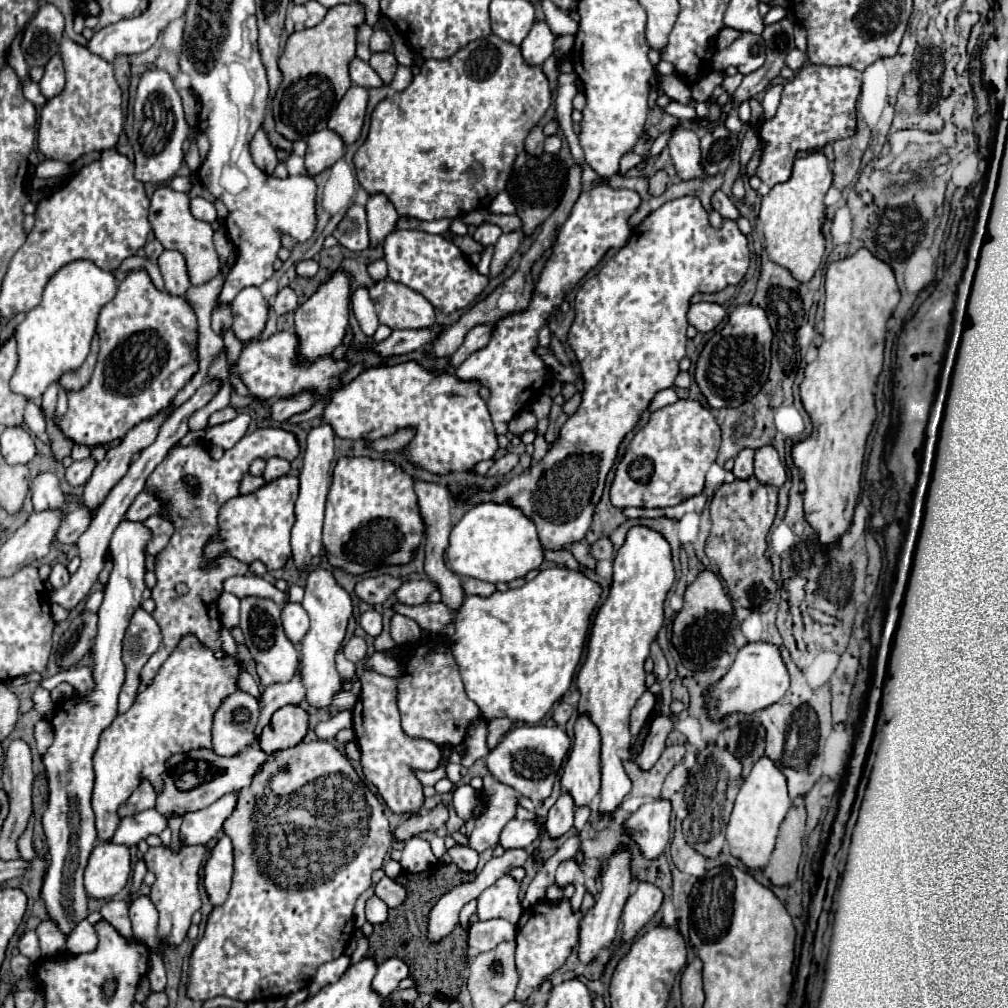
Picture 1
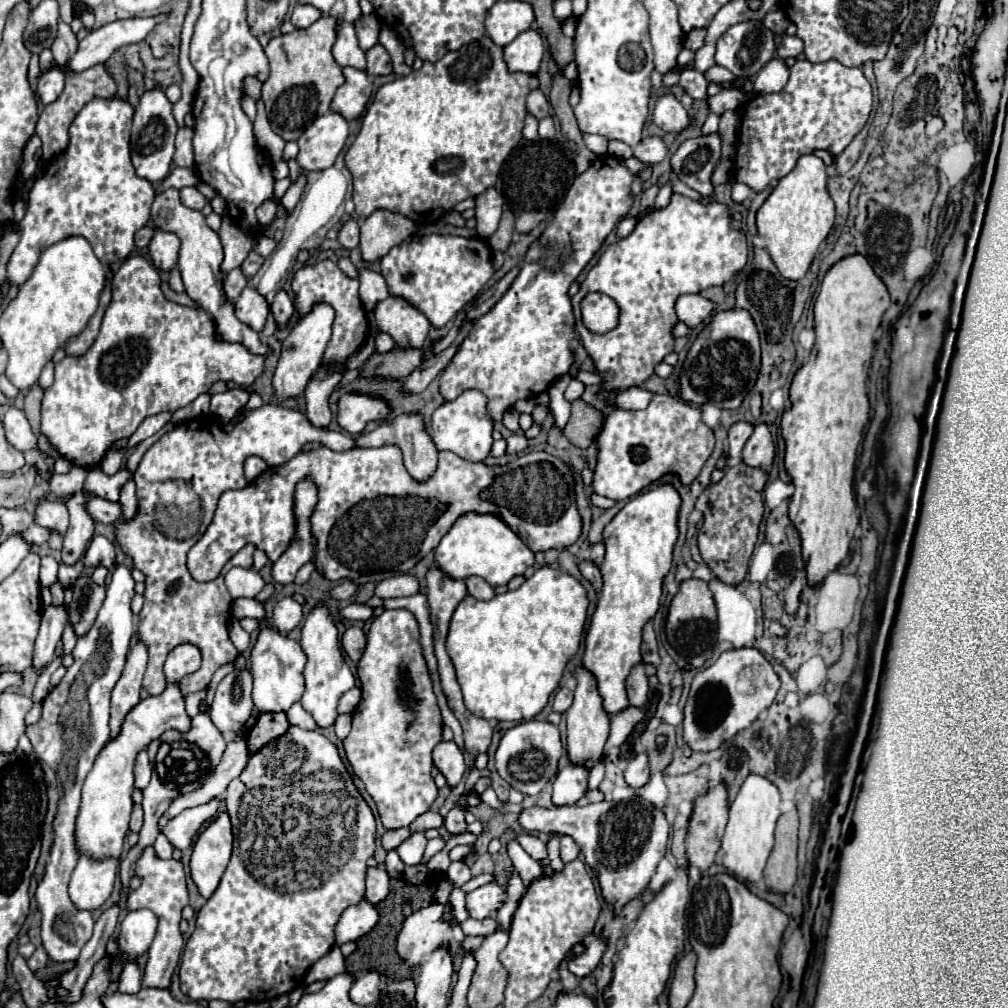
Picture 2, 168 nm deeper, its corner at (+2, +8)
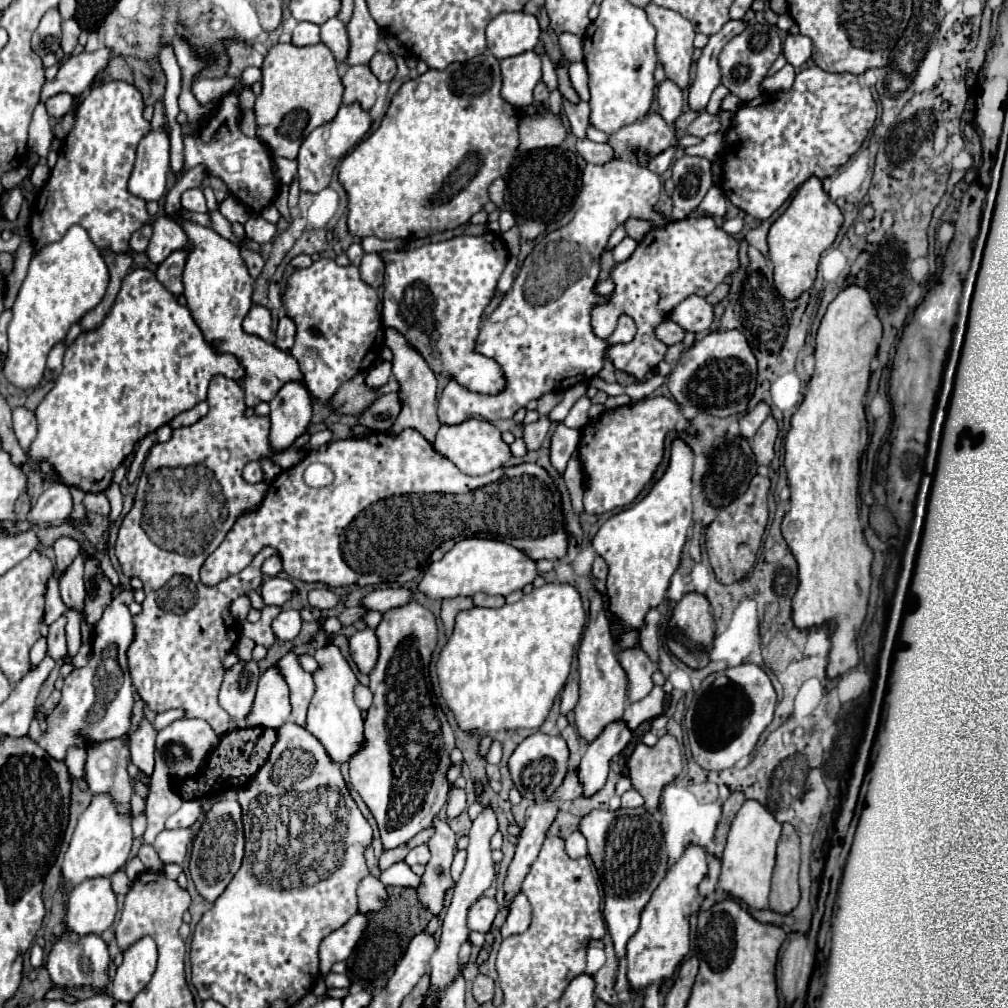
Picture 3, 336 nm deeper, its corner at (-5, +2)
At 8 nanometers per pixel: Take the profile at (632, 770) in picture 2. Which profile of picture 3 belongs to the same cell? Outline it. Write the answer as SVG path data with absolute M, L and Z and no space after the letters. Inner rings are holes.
M630 789L630 791L626 791L626 793L622 795L622 807L634 809L634 807L642 807L642 805L644 805L644 801L642 801L642 795L640 795L638 791Z

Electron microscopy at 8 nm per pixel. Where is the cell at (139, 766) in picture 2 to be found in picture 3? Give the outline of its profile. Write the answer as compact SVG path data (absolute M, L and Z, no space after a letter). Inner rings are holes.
M142 717L138 729L130 735L130 757L134 765L148 775L154 771L154 739L156 729L146 717Z

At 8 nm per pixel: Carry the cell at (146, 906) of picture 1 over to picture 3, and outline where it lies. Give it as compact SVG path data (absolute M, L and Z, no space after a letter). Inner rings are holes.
M144 937L124 953L124 963L116 969L112 981L112 997L130 1003L150 981L156 969L156 945L152 937Z

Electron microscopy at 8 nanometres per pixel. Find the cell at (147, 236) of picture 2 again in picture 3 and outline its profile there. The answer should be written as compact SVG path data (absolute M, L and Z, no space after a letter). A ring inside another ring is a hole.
M150 223L142 225L142 227L130 237L130 247L132 247L132 251L144 253L144 251L146 251L146 245L148 245L148 241L150 241L150 233L152 233Z

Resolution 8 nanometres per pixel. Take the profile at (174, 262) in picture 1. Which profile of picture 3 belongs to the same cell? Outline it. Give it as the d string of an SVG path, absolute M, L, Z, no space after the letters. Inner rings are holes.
M160 215L152 223L152 239L148 243L146 255L152 263L162 263L174 249L182 249L188 243L188 235L184 233L182 225L166 215Z

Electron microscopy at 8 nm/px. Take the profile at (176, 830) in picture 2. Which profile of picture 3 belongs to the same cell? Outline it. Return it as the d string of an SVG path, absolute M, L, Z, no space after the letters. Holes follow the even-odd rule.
M174 829L174 831L162 831L156 841L152 843L152 847L156 849L158 857L162 863L176 863L182 865L190 845L192 845L194 833L192 829Z

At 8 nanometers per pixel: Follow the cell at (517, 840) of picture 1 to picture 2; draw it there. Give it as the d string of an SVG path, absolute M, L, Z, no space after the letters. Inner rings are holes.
M633 797L621 803L593 803L587 807L527 807L519 813L519 825L523 831L559 833L575 839L585 855L585 863L595 871L601 891L607 903L621 909L629 899L639 895L651 881L659 859L665 855L669 823L665 813L653 803Z

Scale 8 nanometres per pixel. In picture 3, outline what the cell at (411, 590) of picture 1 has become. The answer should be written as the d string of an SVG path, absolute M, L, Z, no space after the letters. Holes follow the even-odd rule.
M386 587L386 589L374 589L374 591L370 591L360 601L360 605L364 609L386 613L388 609L394 609L398 605L406 605L408 601L412 601L412 593L408 589L404 589L404 587Z

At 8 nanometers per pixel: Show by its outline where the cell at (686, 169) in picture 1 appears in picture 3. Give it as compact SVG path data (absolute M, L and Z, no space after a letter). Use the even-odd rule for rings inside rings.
M664 79L664 81L658 85L656 99L658 99L658 111L662 113L662 117L666 119L666 123L672 125L672 123L680 117L682 107L684 107L682 89L680 89L674 81Z

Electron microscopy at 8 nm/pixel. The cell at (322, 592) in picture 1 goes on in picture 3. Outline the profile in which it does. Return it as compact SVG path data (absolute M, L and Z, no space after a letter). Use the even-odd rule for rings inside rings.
M334 645L318 647L314 659L320 663L320 671L314 673L316 693L310 701L306 729L324 745L332 763L344 765L350 761L352 755L356 755L366 745L364 719L360 715L358 705L354 703L354 685L358 685L358 679L352 673L348 661L342 657L340 649Z

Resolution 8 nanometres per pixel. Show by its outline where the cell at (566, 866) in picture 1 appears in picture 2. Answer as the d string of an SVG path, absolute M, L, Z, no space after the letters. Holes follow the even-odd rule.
M563 835L563 837L561 837L561 861L563 861L563 863L571 863L571 861L577 859L577 855L579 855L577 843L575 843L571 837Z

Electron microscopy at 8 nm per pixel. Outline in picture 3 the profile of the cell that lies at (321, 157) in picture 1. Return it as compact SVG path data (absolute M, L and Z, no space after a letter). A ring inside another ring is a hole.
M350 103L350 105L342 105L336 113L336 117L314 129L302 143L300 153L298 153L298 183L300 183L300 191L306 193L320 193L322 189L328 187L332 173L336 169L336 165L362 141L362 137L368 133L372 125L370 113L366 109L360 107L360 103Z

